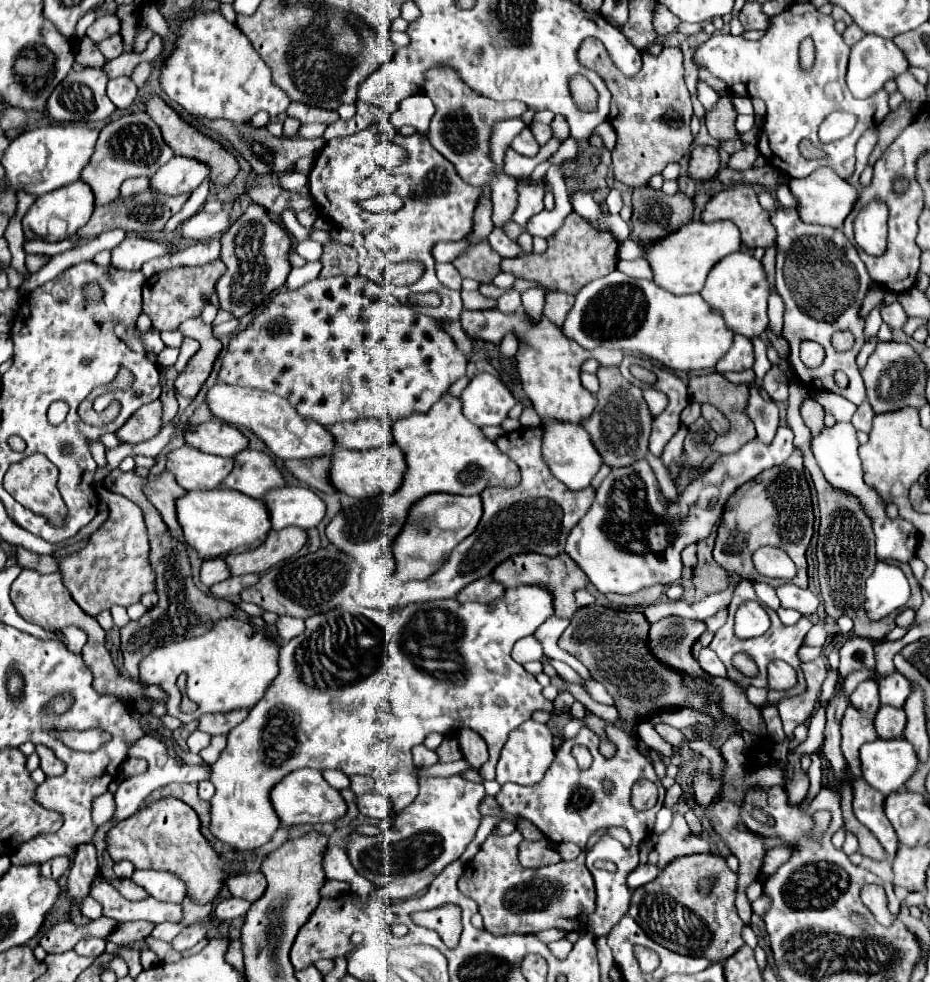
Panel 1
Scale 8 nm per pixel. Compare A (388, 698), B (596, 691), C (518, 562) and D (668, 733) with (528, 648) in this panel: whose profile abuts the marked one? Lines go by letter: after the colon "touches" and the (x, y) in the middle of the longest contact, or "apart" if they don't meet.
A: touches (514, 645)
B: apart
C: apart
D: apart

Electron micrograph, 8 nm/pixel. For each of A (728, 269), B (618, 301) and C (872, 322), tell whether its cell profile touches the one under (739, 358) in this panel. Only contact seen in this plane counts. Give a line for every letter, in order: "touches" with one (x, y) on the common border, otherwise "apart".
A: touches (744, 336)
B: touches (726, 353)
C: apart

